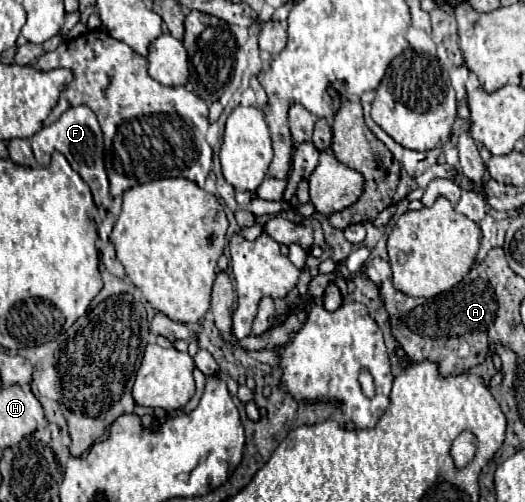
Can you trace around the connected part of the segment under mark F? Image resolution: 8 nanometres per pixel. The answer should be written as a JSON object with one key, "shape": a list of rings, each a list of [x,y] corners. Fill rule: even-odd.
{"shape":[[[86,105],[70,107],[68,111],[62,113],[62,117],[58,121],[54,121],[48,127],[42,127],[30,141],[32,141],[34,157],[36,157],[40,167],[48,167],[50,165],[52,151],[64,153],[64,157],[68,157],[68,161],[72,161],[72,169],[76,169],[76,173],[80,173],[80,177],[84,177],[84,181],[88,183],[88,187],[90,187],[90,191],[94,195],[96,205],[100,209],[108,209],[110,207],[112,197],[110,197],[110,191],[108,191],[108,177],[104,173],[102,131],[100,131],[96,115]]]}

